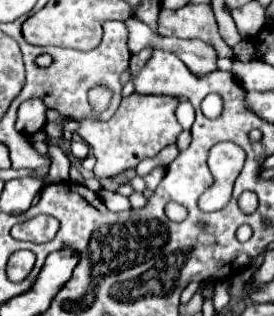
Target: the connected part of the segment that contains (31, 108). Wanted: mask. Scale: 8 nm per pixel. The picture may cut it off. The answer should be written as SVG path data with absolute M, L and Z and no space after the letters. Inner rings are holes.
M28 99L18 107L18 121L16 129L24 135L30 135L44 127L46 123L46 105L42 99Z

